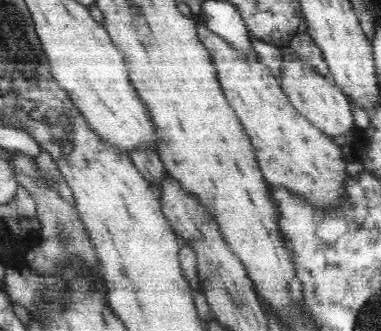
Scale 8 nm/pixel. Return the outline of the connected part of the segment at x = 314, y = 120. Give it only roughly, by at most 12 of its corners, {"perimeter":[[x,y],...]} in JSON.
{"perimeter":[[282,47],[281,88],[331,139],[355,128],[333,78]]}

